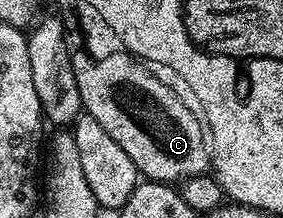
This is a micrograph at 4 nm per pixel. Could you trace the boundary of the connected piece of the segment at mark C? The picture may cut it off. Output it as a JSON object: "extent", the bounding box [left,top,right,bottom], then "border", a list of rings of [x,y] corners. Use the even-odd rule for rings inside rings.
{"extent":[65,25,211,185],"border":[[[72,25],[66,26],[65,39],[69,43],[71,65],[75,69],[75,85],[79,85],[84,114],[95,117],[95,121],[99,121],[99,125],[107,129],[108,135],[118,143],[119,149],[123,149],[123,153],[127,153],[127,157],[131,157],[138,172],[146,180],[173,185],[210,170],[211,147],[198,112],[192,106],[189,108],[159,76],[152,75],[149,72],[152,70],[142,60],[124,49],[116,49],[102,59],[92,59],[85,52],[85,39],[81,36],[80,29]]]}

